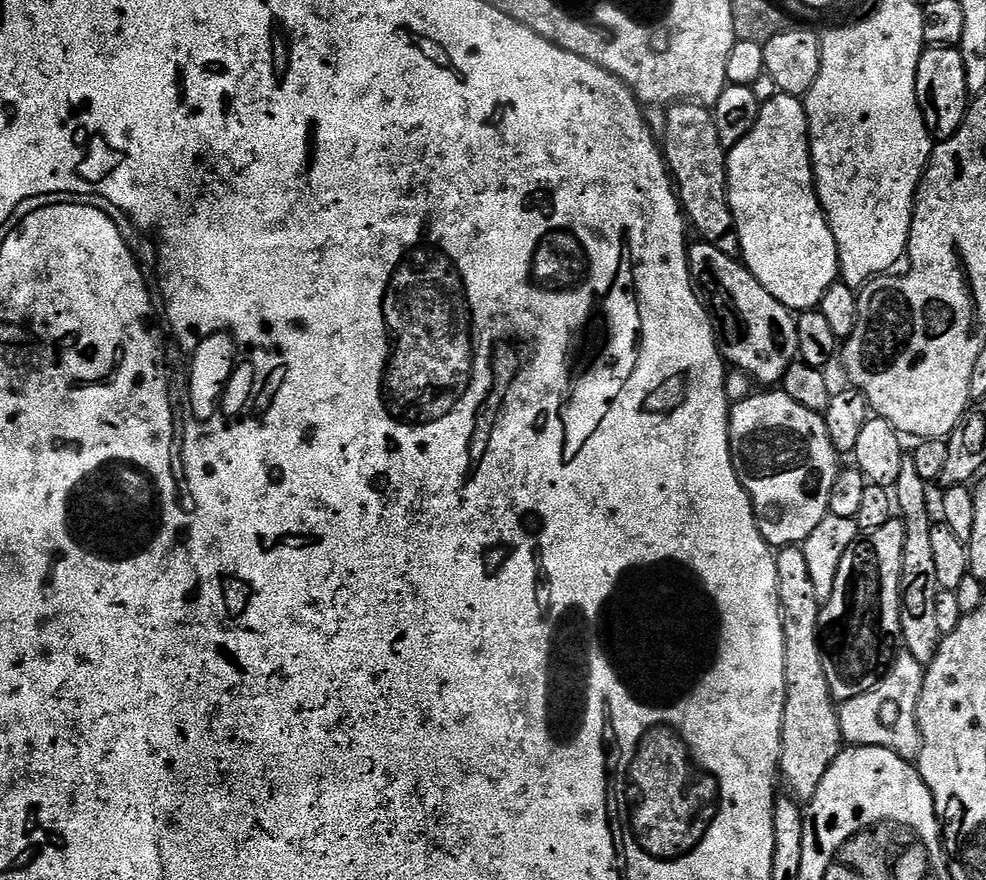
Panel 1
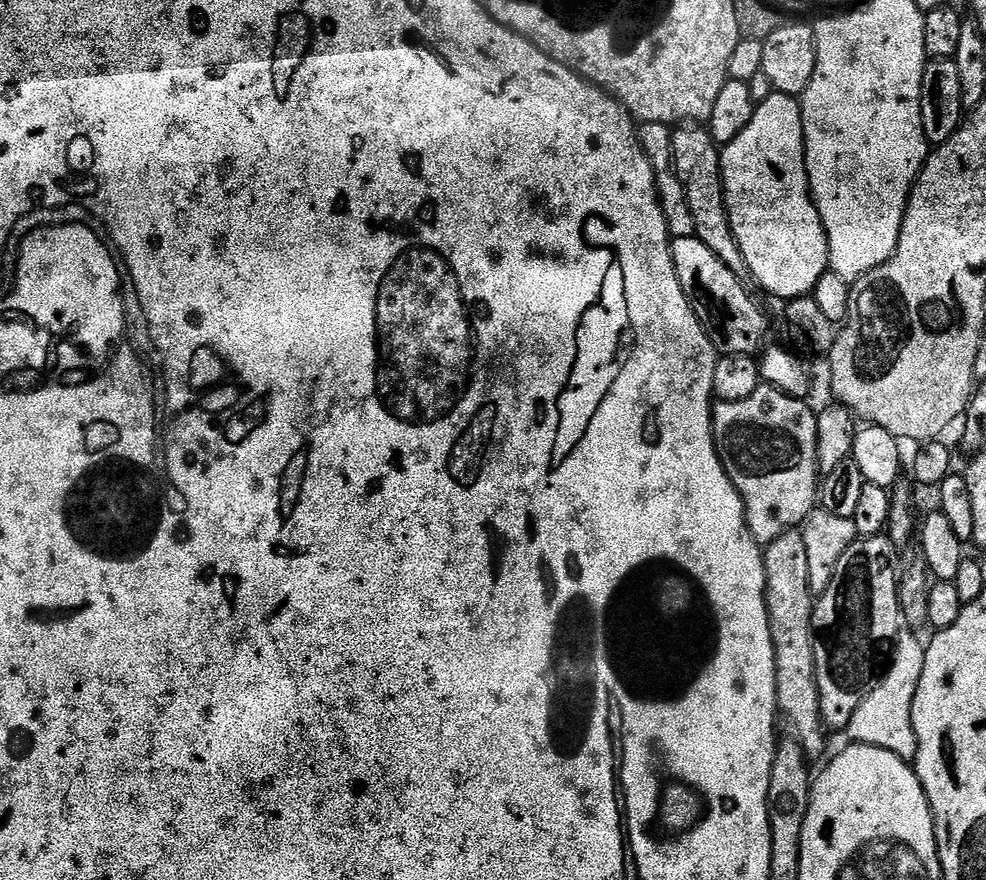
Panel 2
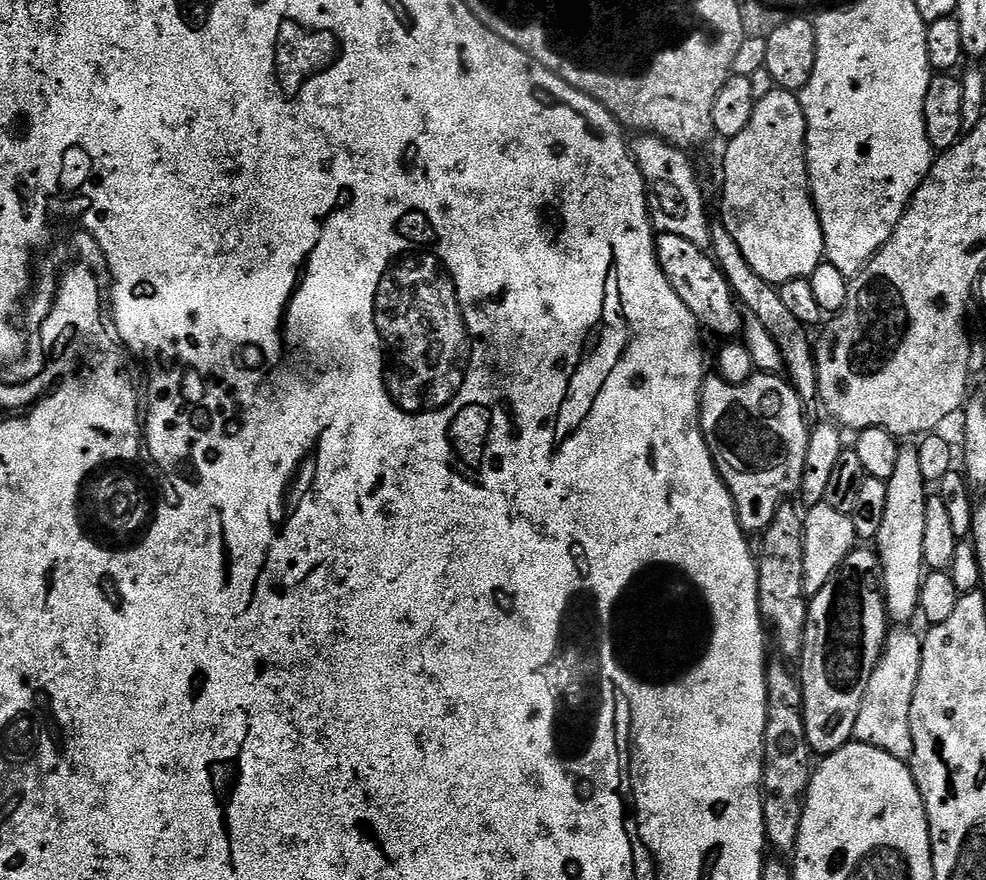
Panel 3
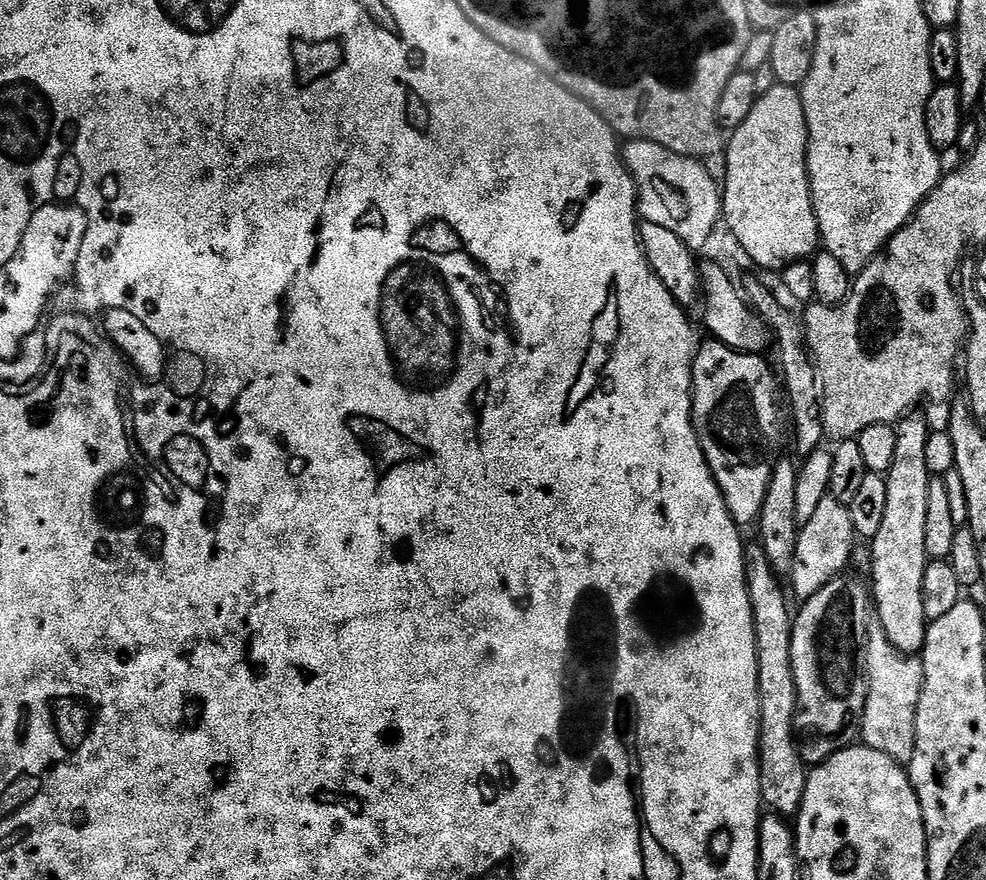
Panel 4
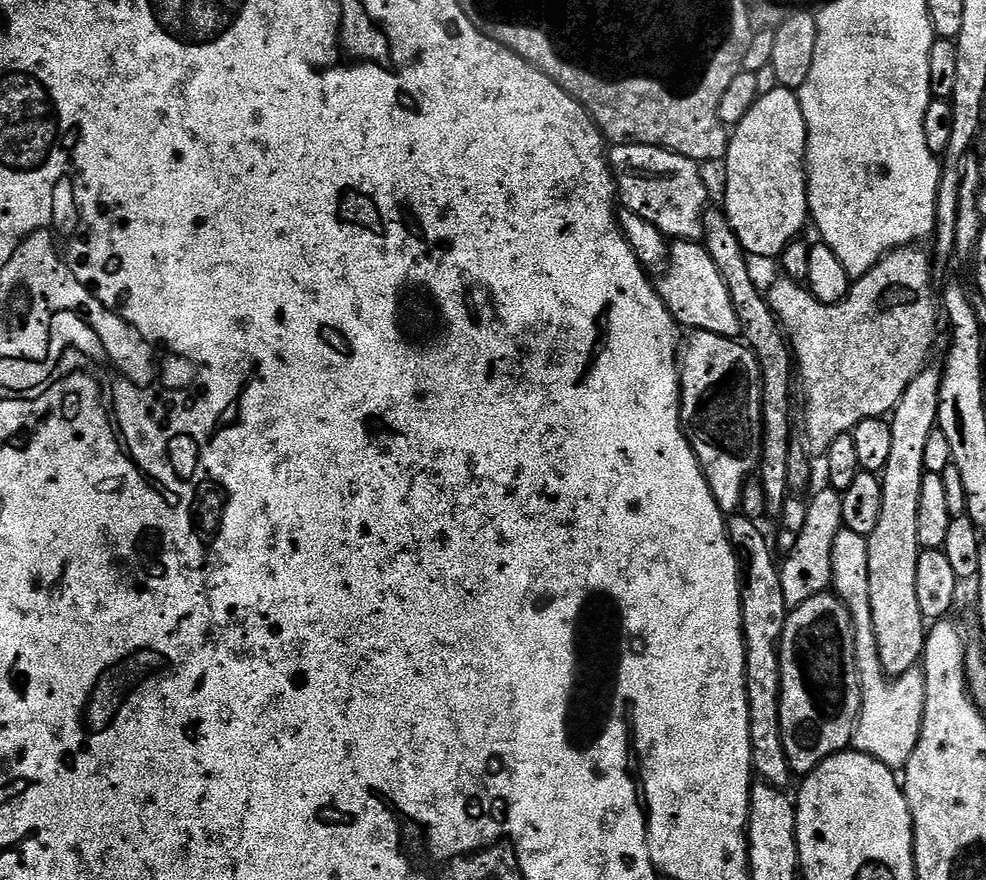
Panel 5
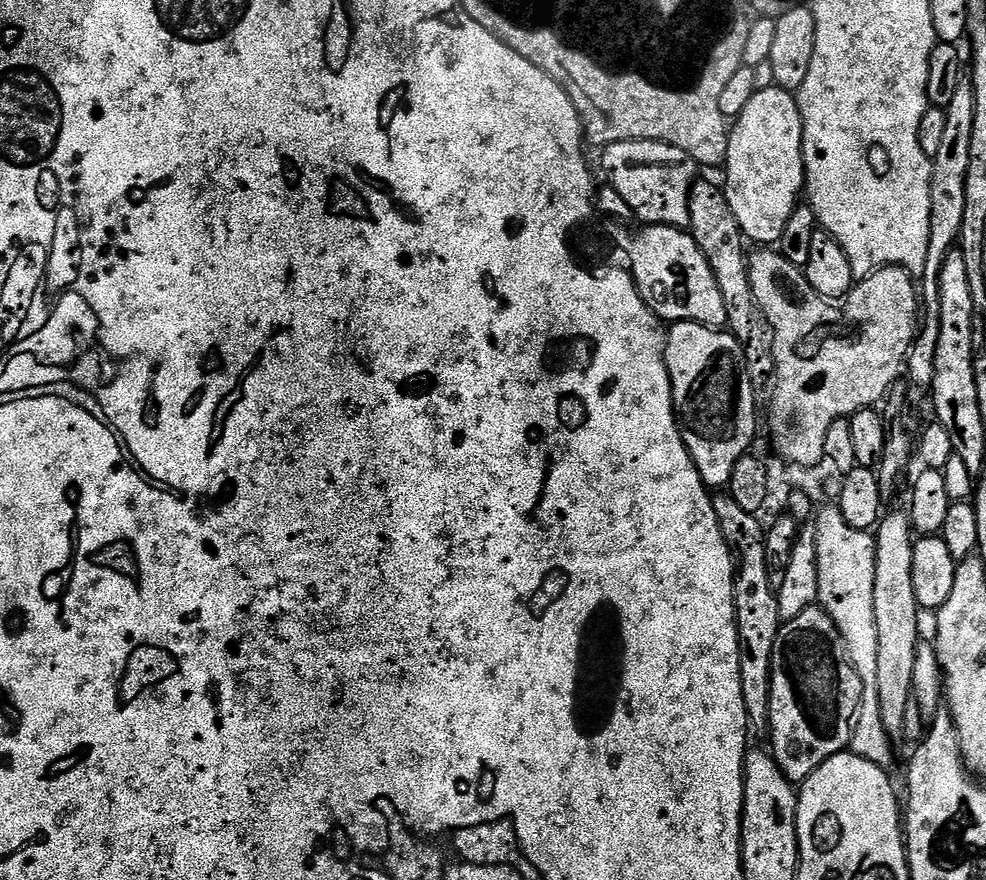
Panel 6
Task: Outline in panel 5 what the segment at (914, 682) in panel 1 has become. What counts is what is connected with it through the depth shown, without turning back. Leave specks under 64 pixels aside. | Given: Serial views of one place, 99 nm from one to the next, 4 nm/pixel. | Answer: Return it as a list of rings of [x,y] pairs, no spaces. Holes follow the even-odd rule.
[[[846,527],[841,528],[838,538],[834,538],[832,588],[852,615],[856,665],[860,671],[862,702],[860,703],[860,717],[856,719],[856,733],[852,736],[851,747],[857,752],[882,762],[888,768],[902,770],[910,762],[910,754],[914,754],[914,746],[918,746],[924,717],[924,701],[920,698],[892,700],[892,688],[888,685],[891,684],[890,678],[882,670],[882,662],[878,658],[878,646],[874,638],[874,622],[870,610],[868,541],[862,534],[854,534]]]

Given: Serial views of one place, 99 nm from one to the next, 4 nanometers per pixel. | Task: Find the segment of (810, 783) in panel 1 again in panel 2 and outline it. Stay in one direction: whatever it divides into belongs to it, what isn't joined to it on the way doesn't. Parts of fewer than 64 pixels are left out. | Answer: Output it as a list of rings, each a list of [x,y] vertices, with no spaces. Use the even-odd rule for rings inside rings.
[[[800,528],[778,534],[774,542],[763,549],[764,597],[770,622],[770,638],[776,663],[776,706],[781,717],[793,724],[802,750],[809,758],[820,756],[828,748],[828,736],[822,714],[816,681],[816,632],[812,629],[814,597],[810,590],[806,538]]]

